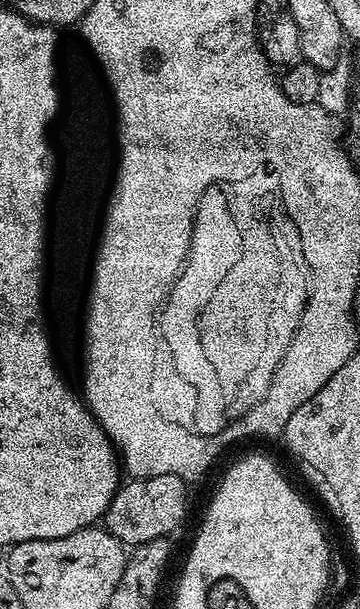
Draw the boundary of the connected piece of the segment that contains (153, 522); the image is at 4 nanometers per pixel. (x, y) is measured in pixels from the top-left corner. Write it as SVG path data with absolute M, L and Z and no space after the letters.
M150 476L125 481L117 489L102 519L108 533L124 543L125 547L135 548L150 540L168 538L184 522L188 514L189 483L178 476Z

